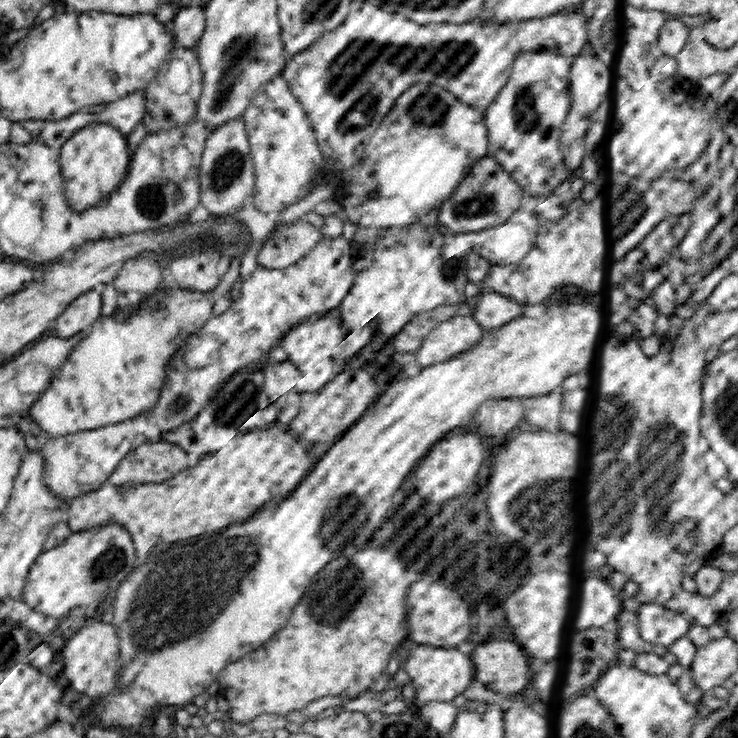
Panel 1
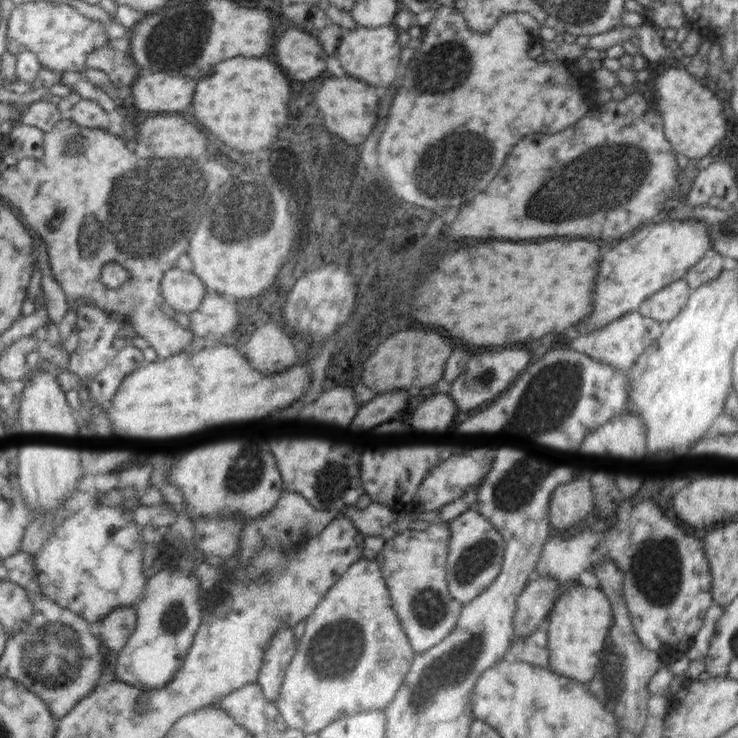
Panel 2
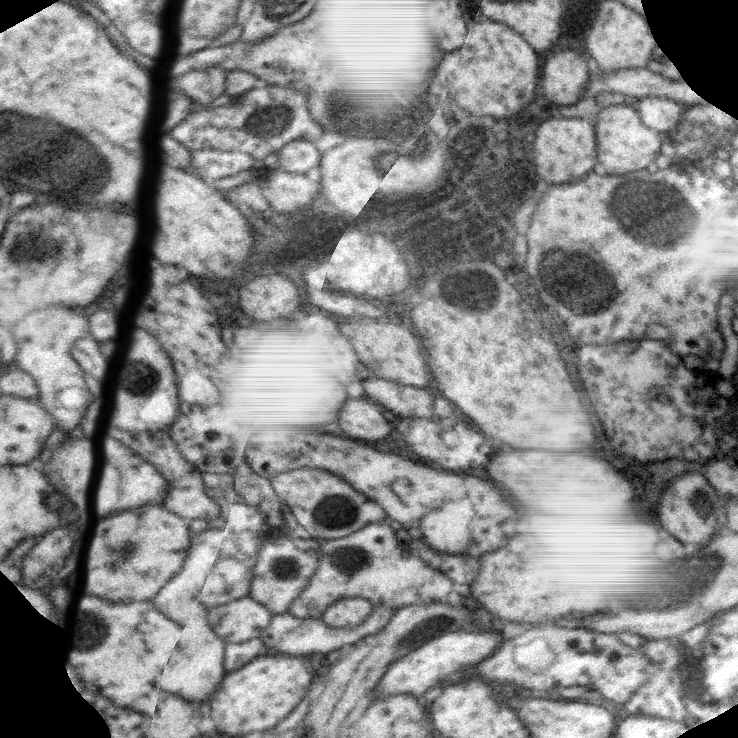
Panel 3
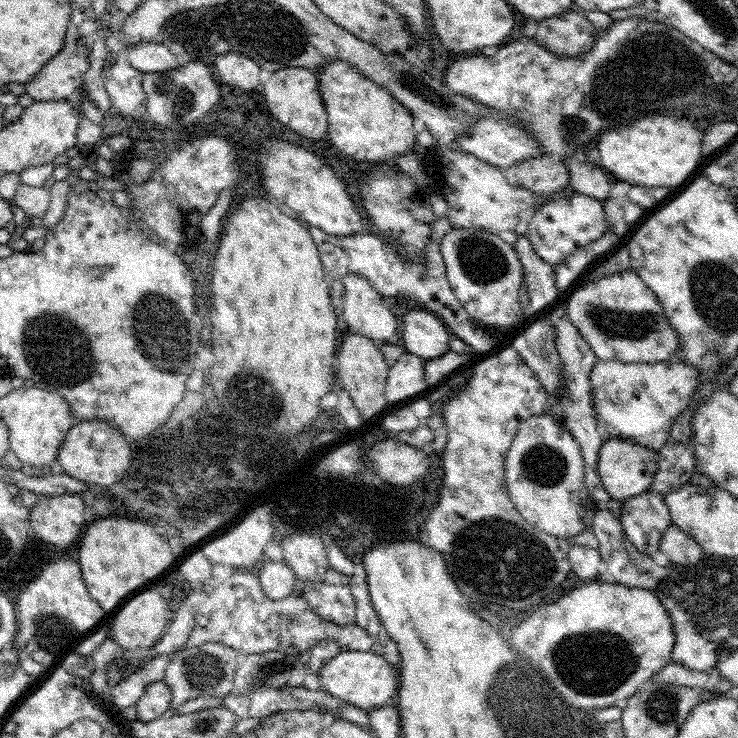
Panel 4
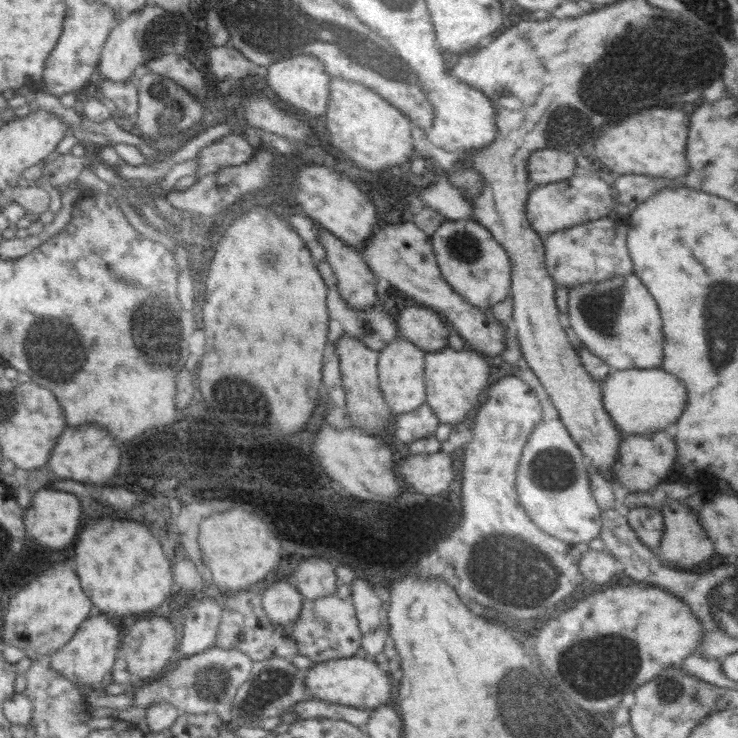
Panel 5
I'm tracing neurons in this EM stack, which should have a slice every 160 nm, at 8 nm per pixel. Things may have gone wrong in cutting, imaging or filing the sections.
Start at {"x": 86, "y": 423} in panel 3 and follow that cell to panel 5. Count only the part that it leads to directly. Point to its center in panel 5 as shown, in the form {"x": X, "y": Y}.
{"x": 645, "y": 461}

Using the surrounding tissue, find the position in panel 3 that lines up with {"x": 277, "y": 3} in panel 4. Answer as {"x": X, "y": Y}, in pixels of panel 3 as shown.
{"x": 644, "y": 619}

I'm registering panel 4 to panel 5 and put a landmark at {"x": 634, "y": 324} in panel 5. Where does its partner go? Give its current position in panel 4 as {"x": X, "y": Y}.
{"x": 624, "y": 312}

